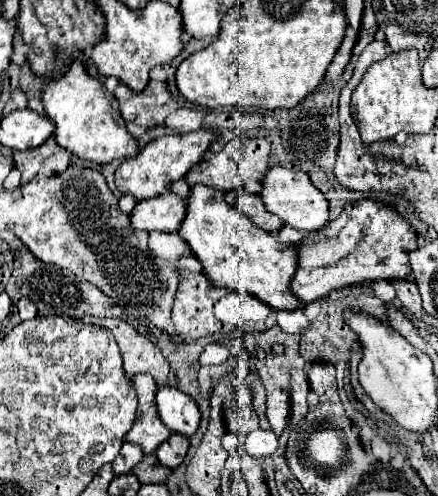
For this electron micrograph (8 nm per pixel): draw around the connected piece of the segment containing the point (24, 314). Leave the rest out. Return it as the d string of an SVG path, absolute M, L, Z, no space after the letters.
M19 299L19 301L17 301L17 309L19 309L19 317L21 317L23 321L33 319L33 317L37 315L37 309L35 309L35 305L33 305L29 299Z

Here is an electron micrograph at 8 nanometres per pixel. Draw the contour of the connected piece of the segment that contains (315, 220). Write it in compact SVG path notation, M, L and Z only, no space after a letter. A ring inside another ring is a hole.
M281 165L271 167L263 177L263 203L267 211L277 215L283 223L297 231L311 231L311 227L323 227L329 217L329 203L325 195L311 183L309 175L295 169L285 169Z

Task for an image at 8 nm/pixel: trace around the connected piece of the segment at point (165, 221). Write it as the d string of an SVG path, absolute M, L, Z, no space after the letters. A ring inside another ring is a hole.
M163 193L139 201L131 213L133 231L177 231L185 215L185 199L175 193Z

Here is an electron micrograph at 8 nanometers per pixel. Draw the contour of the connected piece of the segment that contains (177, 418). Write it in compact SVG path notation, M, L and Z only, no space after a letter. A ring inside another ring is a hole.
M163 387L157 391L155 405L161 415L161 421L173 433L191 437L197 431L201 413L189 395L181 393L179 389L173 389L173 387Z

